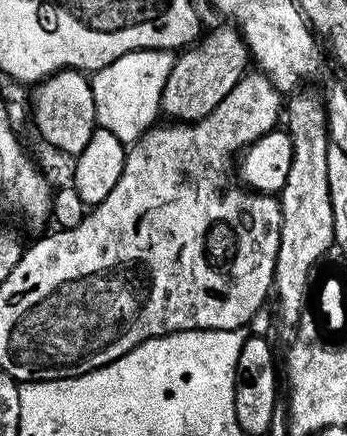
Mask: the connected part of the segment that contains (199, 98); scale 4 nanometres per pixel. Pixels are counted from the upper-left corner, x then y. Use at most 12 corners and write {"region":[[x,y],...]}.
{"region":[[236,27],[177,57],[161,112],[207,119],[250,72]]}

